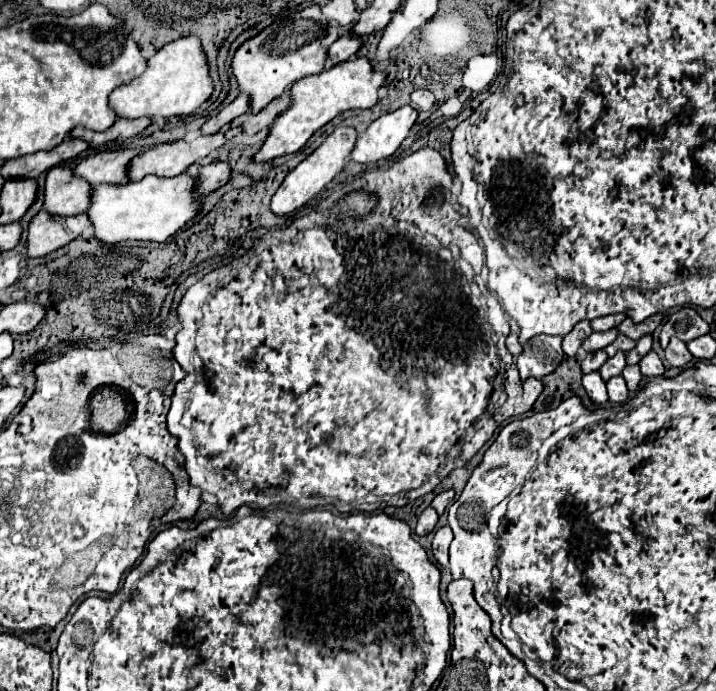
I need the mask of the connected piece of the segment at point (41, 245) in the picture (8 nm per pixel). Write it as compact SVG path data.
M45 210L37 212L33 220L29 222L27 232L27 258L39 258L47 256L53 250L69 244L73 238L77 238L85 228L89 226L87 214L77 214L71 218L55 218L49 216Z

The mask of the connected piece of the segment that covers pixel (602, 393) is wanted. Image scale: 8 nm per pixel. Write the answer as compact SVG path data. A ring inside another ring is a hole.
M599 372L583 374L583 386L585 386L585 390L593 402L597 402L597 404L607 402L607 388L605 388L605 382L601 380Z

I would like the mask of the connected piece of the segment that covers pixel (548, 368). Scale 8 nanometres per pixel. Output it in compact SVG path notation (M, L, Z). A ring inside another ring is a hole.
M541 334L529 340L515 360L521 380L527 380L529 376L543 378L555 372L555 368L561 364L565 356L561 342L563 342L561 336L549 336L549 334Z

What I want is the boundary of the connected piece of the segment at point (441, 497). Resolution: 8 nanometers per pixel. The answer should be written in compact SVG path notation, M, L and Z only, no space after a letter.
M443 490L443 492L439 492L439 494L433 498L431 506L433 506L439 514L443 514L443 510L451 504L451 494L455 494L455 492L453 492L453 490Z

